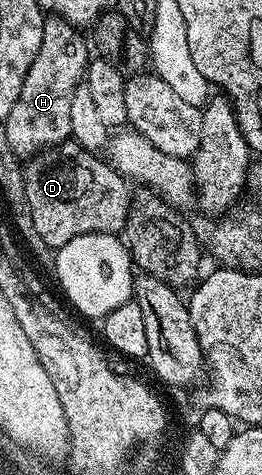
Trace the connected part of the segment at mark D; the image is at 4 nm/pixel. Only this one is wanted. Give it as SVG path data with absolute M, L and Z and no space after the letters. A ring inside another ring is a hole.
M68 141L50 149L41 151L37 155L32 155L26 160L23 168L26 196L29 197L30 212L33 213L34 227L36 227L38 235L41 236L45 244L52 249L58 249L65 245L65 241L73 241L73 237L81 237L85 233L109 233L110 235L122 232L127 225L127 215L131 212L133 206L133 194L127 186L128 180L120 175L106 158L98 159L100 156L93 151L85 150L82 145L74 141Z

